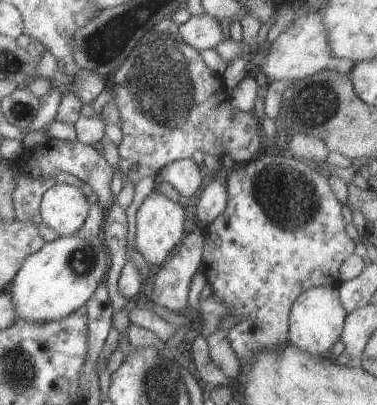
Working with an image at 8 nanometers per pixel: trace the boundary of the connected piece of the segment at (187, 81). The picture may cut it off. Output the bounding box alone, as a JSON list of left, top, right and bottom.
[108,18,266,186]

